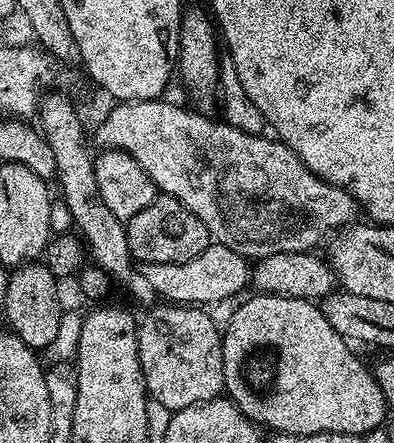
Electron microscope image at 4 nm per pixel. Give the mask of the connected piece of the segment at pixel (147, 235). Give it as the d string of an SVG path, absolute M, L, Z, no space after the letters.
M159 194L136 217L125 220L126 236L131 260L144 263L183 263L192 261L192 257L200 257L212 240L208 229L204 229L204 221L200 221L171 195Z

